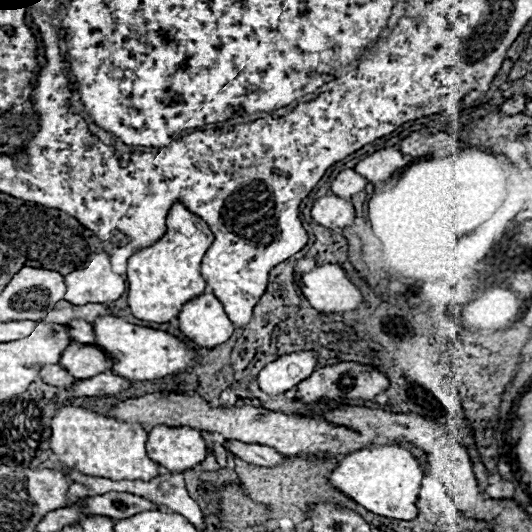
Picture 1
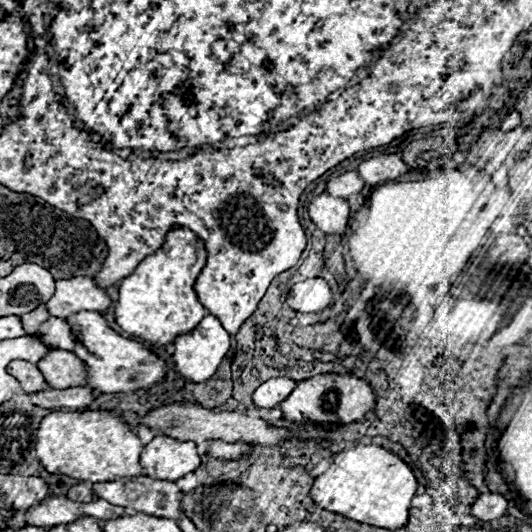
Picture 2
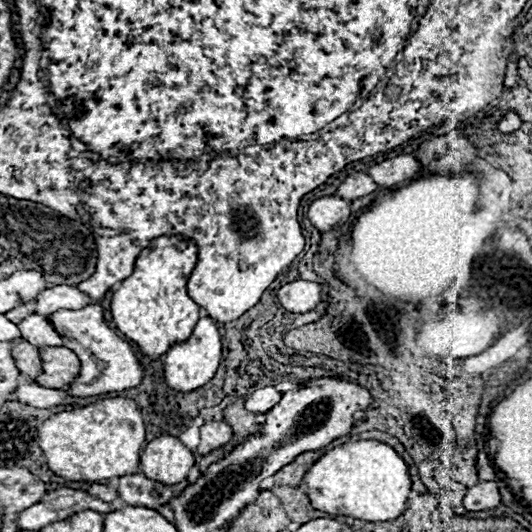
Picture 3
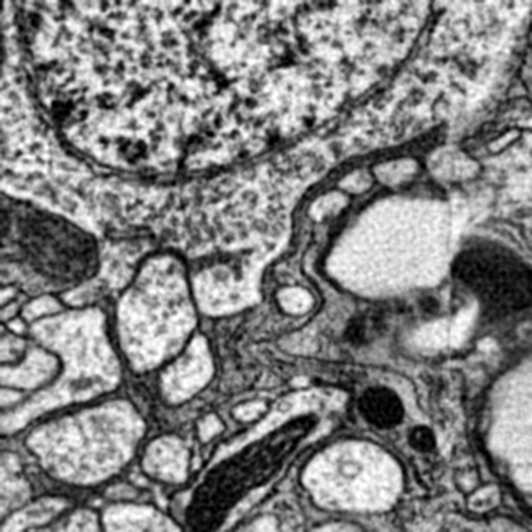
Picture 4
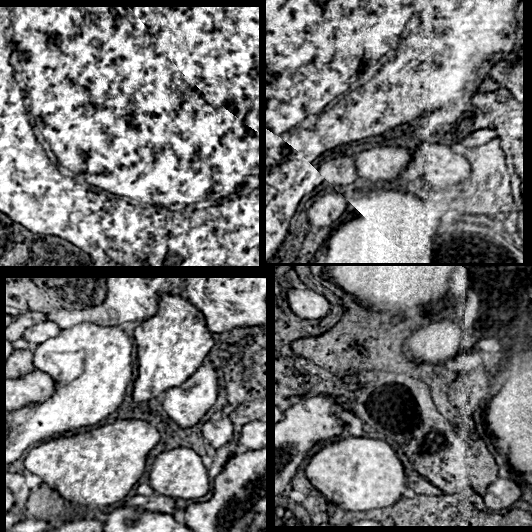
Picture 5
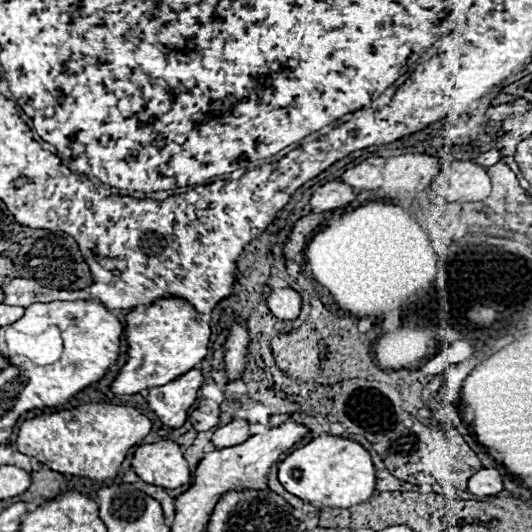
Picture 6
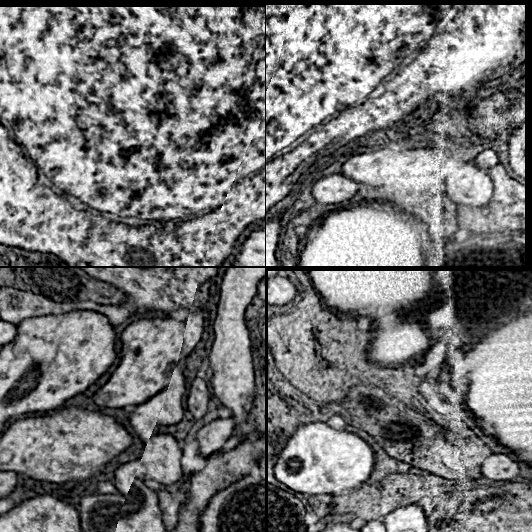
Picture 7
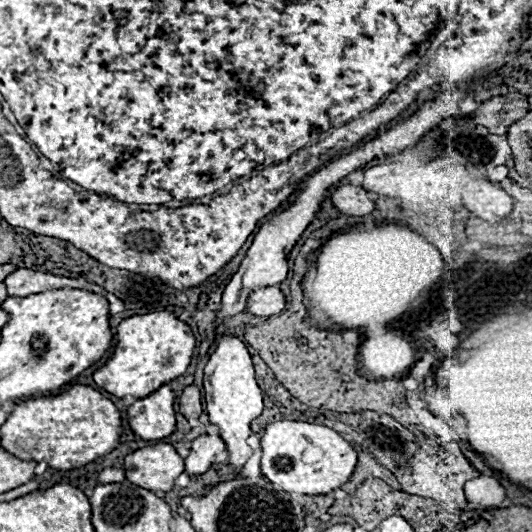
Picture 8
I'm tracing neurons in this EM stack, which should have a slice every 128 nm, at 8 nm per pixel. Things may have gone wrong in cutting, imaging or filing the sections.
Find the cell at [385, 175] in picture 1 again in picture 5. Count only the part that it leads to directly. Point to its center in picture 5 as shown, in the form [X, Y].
[379, 164]

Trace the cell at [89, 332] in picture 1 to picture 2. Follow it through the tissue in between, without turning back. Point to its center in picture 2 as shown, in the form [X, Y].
[57, 334]

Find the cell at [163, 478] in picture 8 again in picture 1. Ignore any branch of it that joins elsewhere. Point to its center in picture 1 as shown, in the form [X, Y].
[177, 449]

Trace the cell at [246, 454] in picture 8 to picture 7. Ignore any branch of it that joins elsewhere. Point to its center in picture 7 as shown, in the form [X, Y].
[233, 376]

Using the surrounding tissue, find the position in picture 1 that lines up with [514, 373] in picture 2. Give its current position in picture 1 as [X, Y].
[519, 367]

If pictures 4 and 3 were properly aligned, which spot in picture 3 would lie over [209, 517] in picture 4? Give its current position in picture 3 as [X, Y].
[206, 520]

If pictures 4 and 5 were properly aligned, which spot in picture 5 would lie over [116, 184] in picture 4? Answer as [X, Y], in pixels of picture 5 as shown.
[120, 201]

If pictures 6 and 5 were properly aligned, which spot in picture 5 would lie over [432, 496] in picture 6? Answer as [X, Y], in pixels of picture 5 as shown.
[448, 501]

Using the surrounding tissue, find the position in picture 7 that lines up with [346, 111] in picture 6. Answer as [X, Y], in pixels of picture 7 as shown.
[337, 106]

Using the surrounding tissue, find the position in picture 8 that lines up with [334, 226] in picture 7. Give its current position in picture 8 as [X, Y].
[341, 236]

